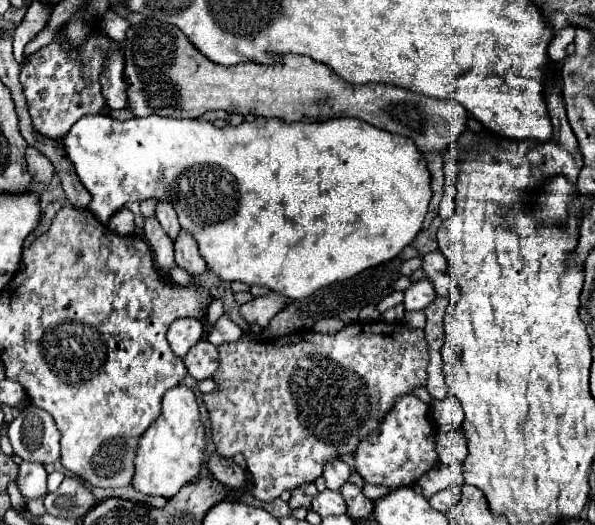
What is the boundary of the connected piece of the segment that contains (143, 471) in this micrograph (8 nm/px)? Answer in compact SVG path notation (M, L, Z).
M178 385L162 399L162 413L142 435L136 451L136 475L132 485L144 495L174 497L180 487L194 481L206 459L206 429L200 421L196 395L190 387Z

